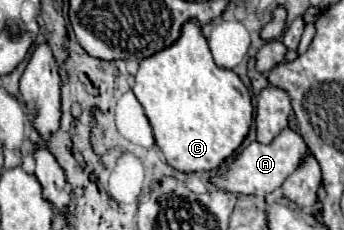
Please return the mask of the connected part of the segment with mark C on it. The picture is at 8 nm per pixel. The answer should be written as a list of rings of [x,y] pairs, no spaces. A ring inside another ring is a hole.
[[[196,20],[182,26],[180,38],[146,60],[138,60],[132,92],[144,106],[156,144],[176,170],[210,172],[244,140],[252,122],[252,100],[236,72],[218,68]]]

